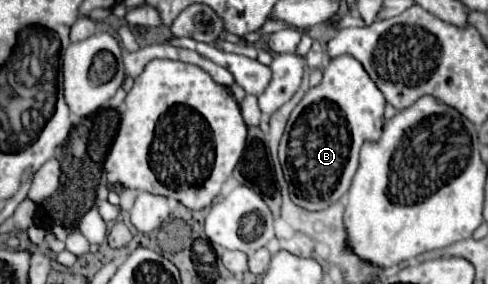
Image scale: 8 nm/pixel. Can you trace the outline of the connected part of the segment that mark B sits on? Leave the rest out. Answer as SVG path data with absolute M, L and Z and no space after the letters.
M350 55L330 59L328 67L324 69L322 83L318 87L312 87L306 93L306 97L296 105L296 109L288 119L284 137L280 141L280 165L284 171L284 179L288 183L292 203L296 203L306 211L322 211L334 205L350 189L362 145L366 141L378 141L382 137L384 105L386 105L384 95L372 83L364 67L356 63L356 59L352 59Z

